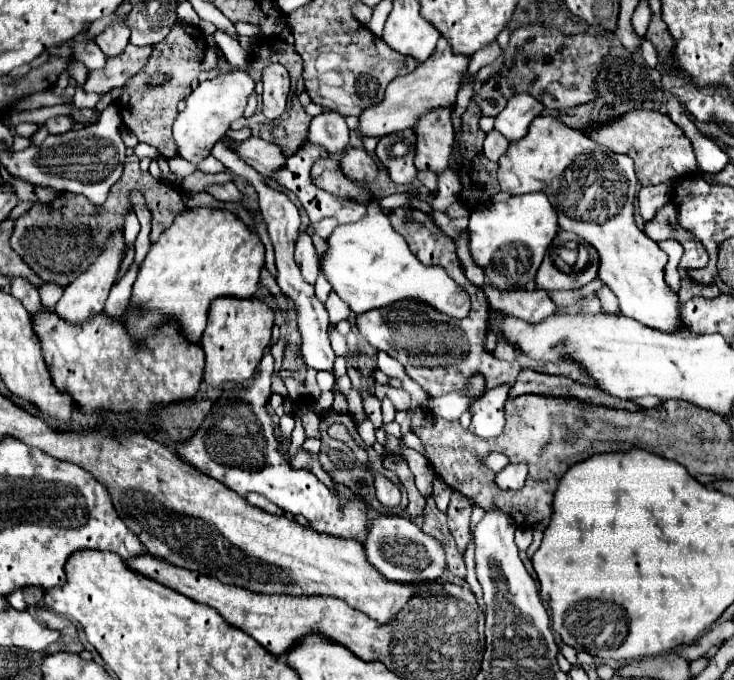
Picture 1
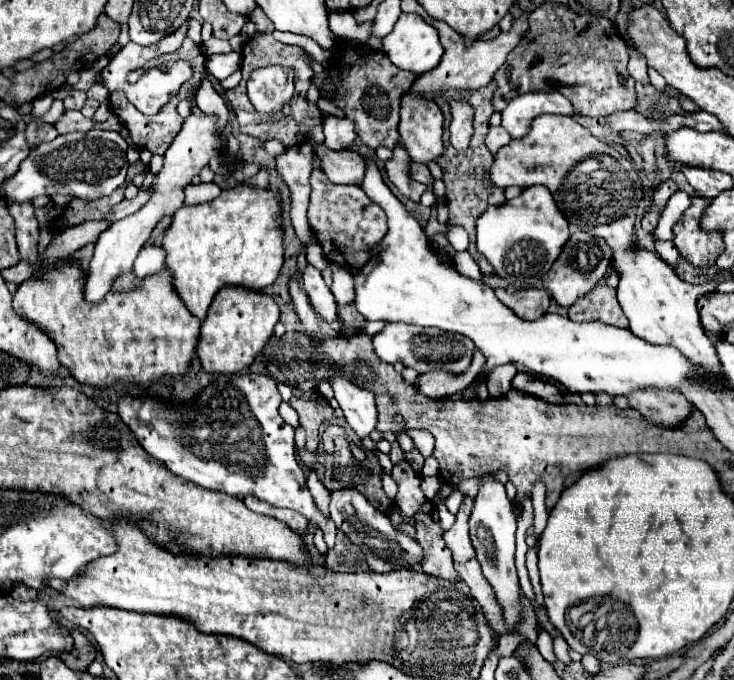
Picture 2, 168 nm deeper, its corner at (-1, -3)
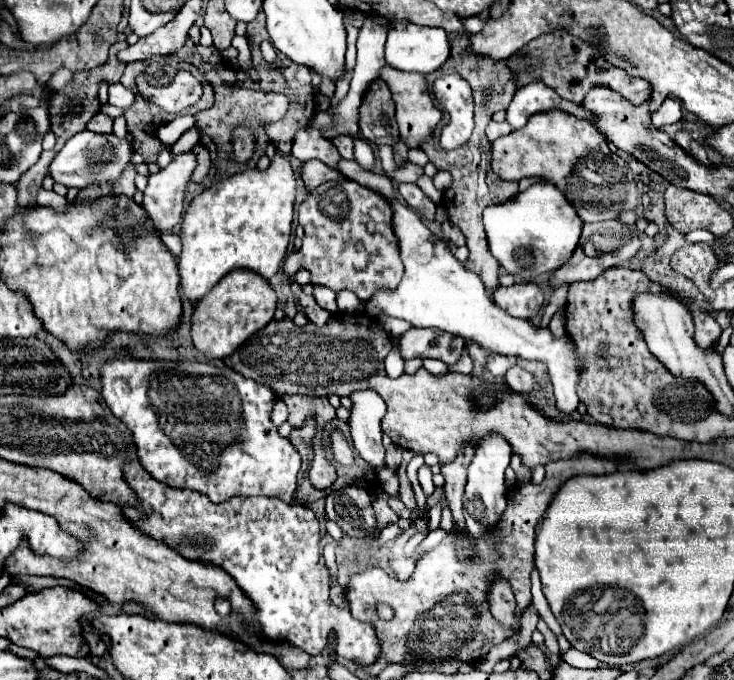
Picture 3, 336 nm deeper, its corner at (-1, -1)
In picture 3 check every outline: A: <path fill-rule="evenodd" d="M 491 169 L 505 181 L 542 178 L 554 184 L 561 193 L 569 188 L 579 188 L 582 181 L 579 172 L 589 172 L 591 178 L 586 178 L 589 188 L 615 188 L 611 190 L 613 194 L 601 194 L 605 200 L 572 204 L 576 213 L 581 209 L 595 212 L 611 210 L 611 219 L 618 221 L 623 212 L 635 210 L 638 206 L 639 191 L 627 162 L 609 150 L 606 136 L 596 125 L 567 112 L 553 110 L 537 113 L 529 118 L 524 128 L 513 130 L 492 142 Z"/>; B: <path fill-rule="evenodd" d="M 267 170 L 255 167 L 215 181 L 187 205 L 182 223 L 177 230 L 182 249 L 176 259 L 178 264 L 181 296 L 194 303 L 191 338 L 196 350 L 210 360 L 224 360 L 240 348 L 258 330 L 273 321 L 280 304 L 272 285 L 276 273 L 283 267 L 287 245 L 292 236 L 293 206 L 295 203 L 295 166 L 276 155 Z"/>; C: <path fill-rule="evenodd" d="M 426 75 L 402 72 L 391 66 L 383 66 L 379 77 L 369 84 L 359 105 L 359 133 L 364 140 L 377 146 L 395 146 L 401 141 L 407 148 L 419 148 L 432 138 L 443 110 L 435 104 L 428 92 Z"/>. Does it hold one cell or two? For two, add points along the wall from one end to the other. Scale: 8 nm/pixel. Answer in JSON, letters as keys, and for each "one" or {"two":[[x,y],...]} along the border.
{"A":"one","B":{"two":[[270,281],[250,269],[232,269],[194,303]]},"C":{"two":[[379,77],[388,85],[391,93],[400,140]]}}

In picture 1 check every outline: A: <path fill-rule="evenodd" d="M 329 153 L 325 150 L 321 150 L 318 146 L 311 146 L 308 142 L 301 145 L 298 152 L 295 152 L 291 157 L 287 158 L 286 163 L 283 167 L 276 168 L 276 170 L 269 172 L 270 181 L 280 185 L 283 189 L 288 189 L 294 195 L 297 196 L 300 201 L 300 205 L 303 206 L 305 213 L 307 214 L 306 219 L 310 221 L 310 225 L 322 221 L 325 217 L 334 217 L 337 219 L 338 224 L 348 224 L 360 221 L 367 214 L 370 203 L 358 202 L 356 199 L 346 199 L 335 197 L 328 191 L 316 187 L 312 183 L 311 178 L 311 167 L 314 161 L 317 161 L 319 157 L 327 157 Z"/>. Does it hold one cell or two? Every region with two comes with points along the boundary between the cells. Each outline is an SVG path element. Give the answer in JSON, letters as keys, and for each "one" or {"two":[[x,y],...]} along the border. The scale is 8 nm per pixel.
{"A":"one"}

